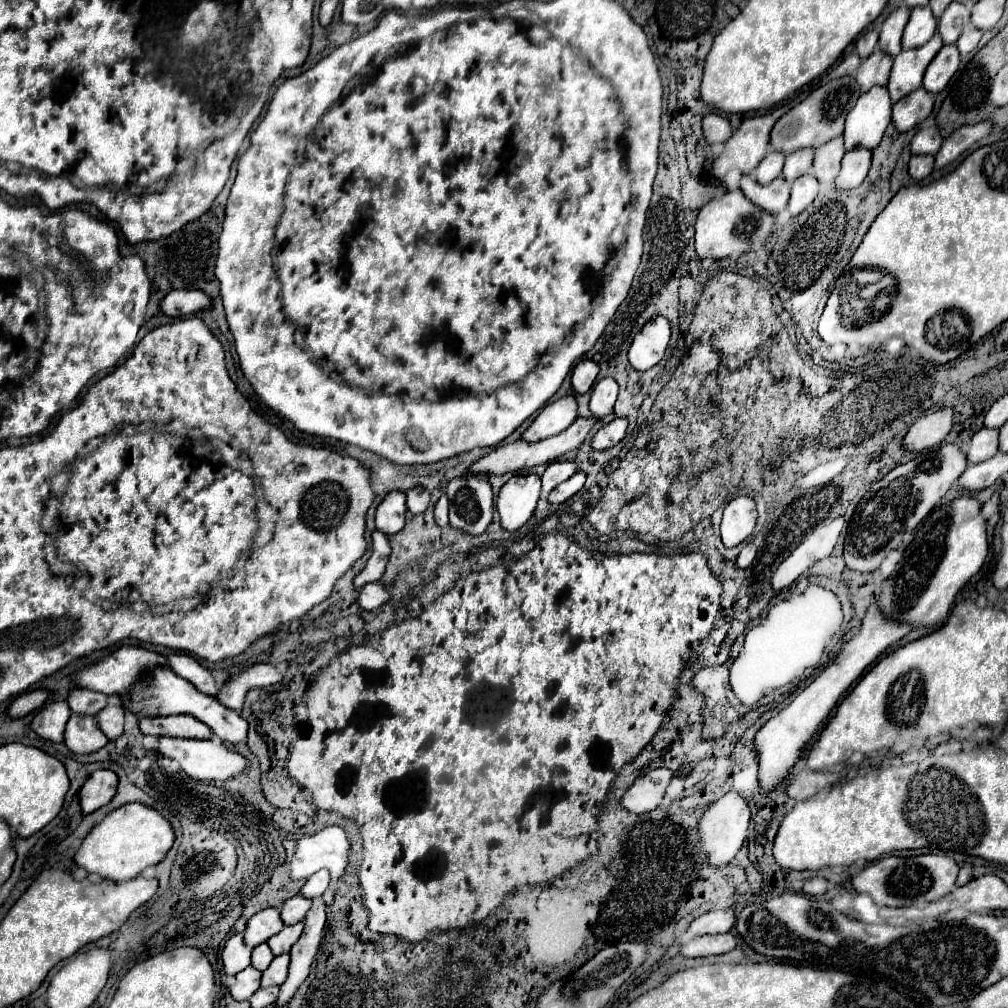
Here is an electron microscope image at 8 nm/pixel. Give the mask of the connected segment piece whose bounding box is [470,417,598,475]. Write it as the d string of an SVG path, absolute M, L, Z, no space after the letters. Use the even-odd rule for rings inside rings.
M578 417L566 431L558 433L556 437L548 437L548 439L542 439L542 441L536 441L536 443L528 443L528 441L524 441L524 439L518 439L518 441L514 441L514 443L496 447L496 449L490 451L486 457L478 459L478 461L470 467L470 471L474 471L474 473L486 473L486 475L490 475L490 473L494 473L494 475L504 475L504 473L516 473L516 471L520 471L522 467L534 467L534 465L542 465L542 463L544 463L544 465L546 465L546 463L552 463L552 461L558 459L560 455L564 455L564 453L568 453L568 451L576 451L576 449L584 443L586 435L590 433L590 429L594 427L596 421L598 421L596 417Z

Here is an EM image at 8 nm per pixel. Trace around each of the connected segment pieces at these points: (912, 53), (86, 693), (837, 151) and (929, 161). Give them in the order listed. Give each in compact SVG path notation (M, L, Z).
M936 33L926 45L922 45L918 49L900 51L900 55L894 59L892 75L888 81L890 99L894 103L922 85L924 71L930 65L930 61L936 57L936 53L942 49L942 45L944 43L942 43L940 35Z
M72 689L68 693L68 705L74 713L96 715L100 709L108 705L108 695L92 689Z
M836 137L816 149L812 173L822 185L832 185L836 175L840 173L840 161L844 157L844 141L842 137Z
M914 155L912 159L910 159L910 177L912 179L916 179L916 181L922 181L922 179L926 179L930 173L932 173L932 169L934 169L934 157L932 155Z

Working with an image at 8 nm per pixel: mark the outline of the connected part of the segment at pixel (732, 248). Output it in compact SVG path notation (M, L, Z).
M740 189L726 191L722 197L714 197L706 203L696 219L696 253L706 259L724 259L730 255L742 255L750 247L760 247L770 239L776 215L756 207Z

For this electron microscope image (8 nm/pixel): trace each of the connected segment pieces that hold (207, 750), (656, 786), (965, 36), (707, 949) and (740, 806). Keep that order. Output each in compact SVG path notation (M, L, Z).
M158 737L156 743L156 753L176 759L180 767L186 771L186 775L194 779L204 779L204 781L214 781L214 779L230 779L236 773L240 773L246 767L246 759L238 753L228 751L222 741L214 739L182 739L182 737Z
M654 769L646 773L644 777L636 779L634 785L624 793L622 805L638 815L656 809L662 803L666 787L674 777L676 773L670 769Z
M976 27L964 29L964 33L960 35L960 39L958 39L958 43L956 43L958 49L960 49L960 53L966 55L966 53L974 51L976 45L980 43L980 37L982 37L982 31L980 31L980 29L976 29Z
M722 933L722 935L702 935L682 945L684 957L706 957L706 955L722 955L736 947L734 933Z
M728 791L724 797L712 803L712 807L702 815L698 823L698 829L702 835L702 849L708 855L710 865L724 865L736 857L736 853L740 851L748 835L748 823L750 823L750 807L740 793Z

